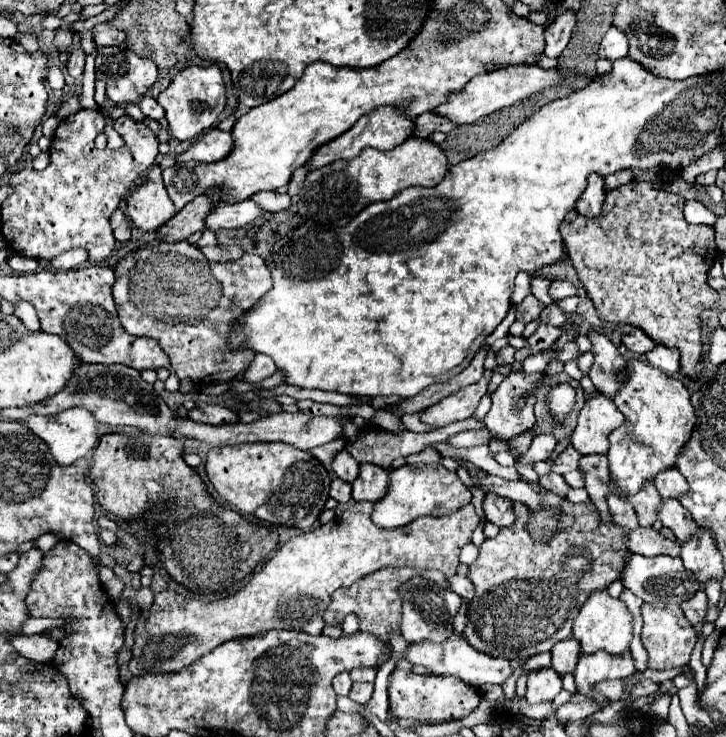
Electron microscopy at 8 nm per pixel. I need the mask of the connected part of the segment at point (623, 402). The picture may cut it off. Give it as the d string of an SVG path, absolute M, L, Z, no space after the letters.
M630 361L624 383L624 389L614 397L614 405L624 413L626 425L620 425L610 433L610 449L606 453L618 497L638 493L644 483L654 481L658 473L676 467L676 461L696 425L690 393L682 381L672 379L642 361Z

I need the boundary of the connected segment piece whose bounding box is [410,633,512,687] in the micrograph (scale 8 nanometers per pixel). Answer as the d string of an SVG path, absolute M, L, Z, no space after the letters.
M452 633L450 639L446 639L444 643L418 643L418 645L410 645L412 647L412 663L414 665L424 665L428 667L434 675L456 675L462 681L466 681L468 685L474 687L482 687L486 683L494 683L494 685L502 685L510 675L512 675L512 665L508 659L502 657L490 657L486 653L476 651L474 647L468 645L468 641L464 641L458 633Z

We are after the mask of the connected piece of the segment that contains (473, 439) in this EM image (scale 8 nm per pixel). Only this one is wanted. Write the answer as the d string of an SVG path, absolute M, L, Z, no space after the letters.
M484 427L484 429L474 429L474 431L462 431L450 437L448 443L454 447L476 447L476 445L488 445L492 439L496 437Z

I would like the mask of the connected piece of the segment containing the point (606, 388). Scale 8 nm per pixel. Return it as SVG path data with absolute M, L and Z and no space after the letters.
M590 333L588 335L592 345L594 345L594 365L590 369L590 379L594 387L606 395L608 399L618 393L618 373L626 369L626 361L620 355L620 351L612 345L612 341L600 333Z

